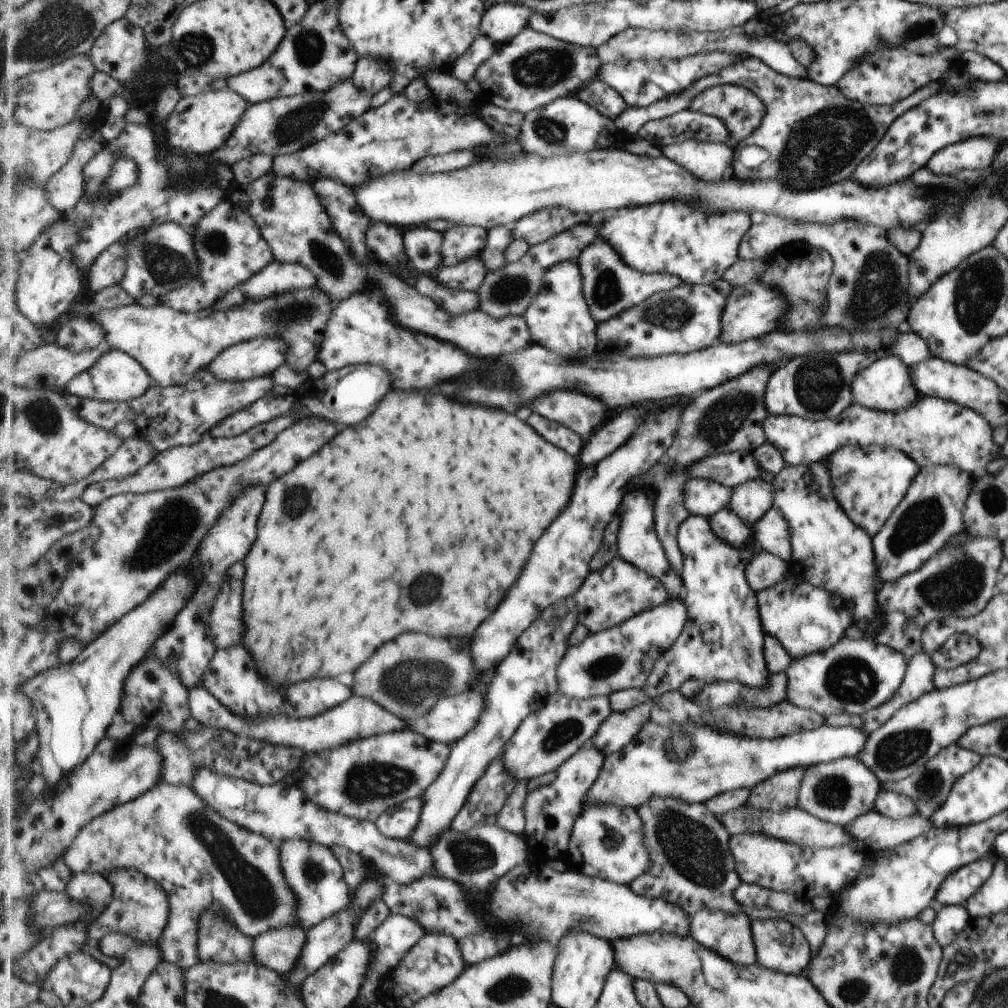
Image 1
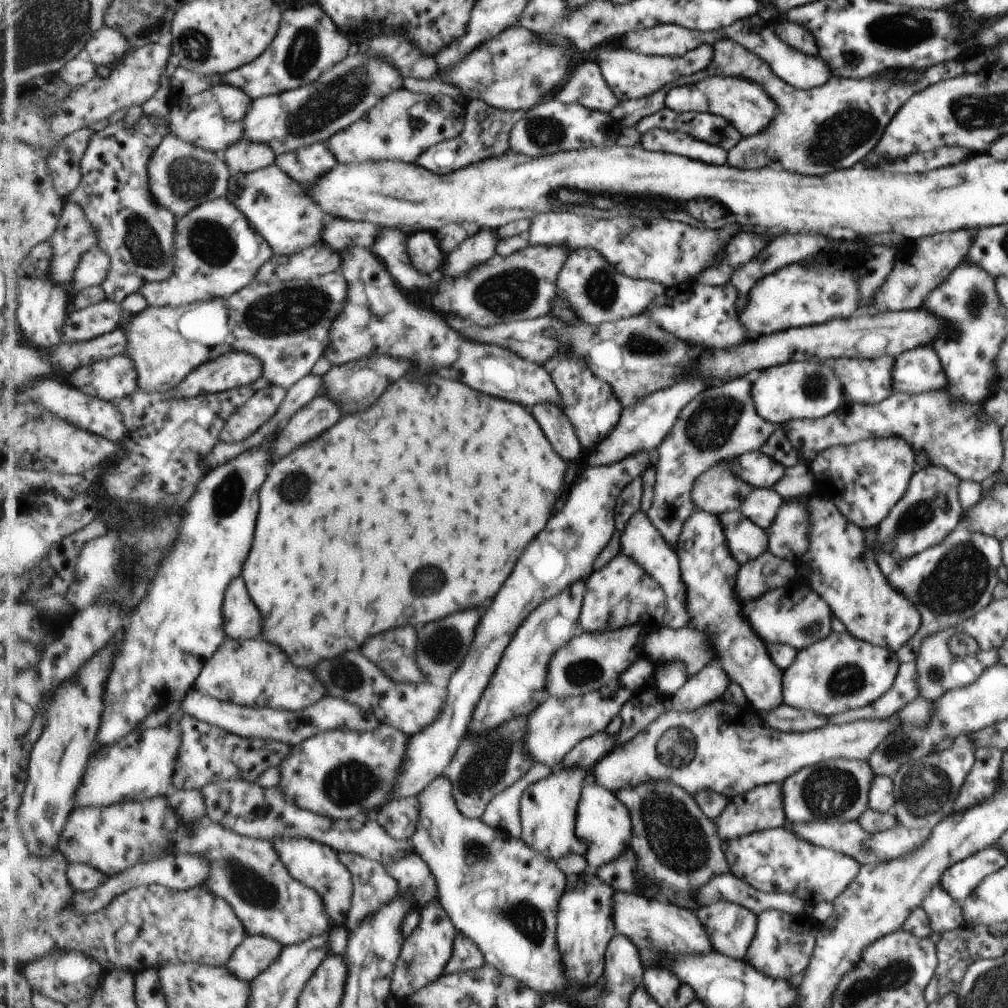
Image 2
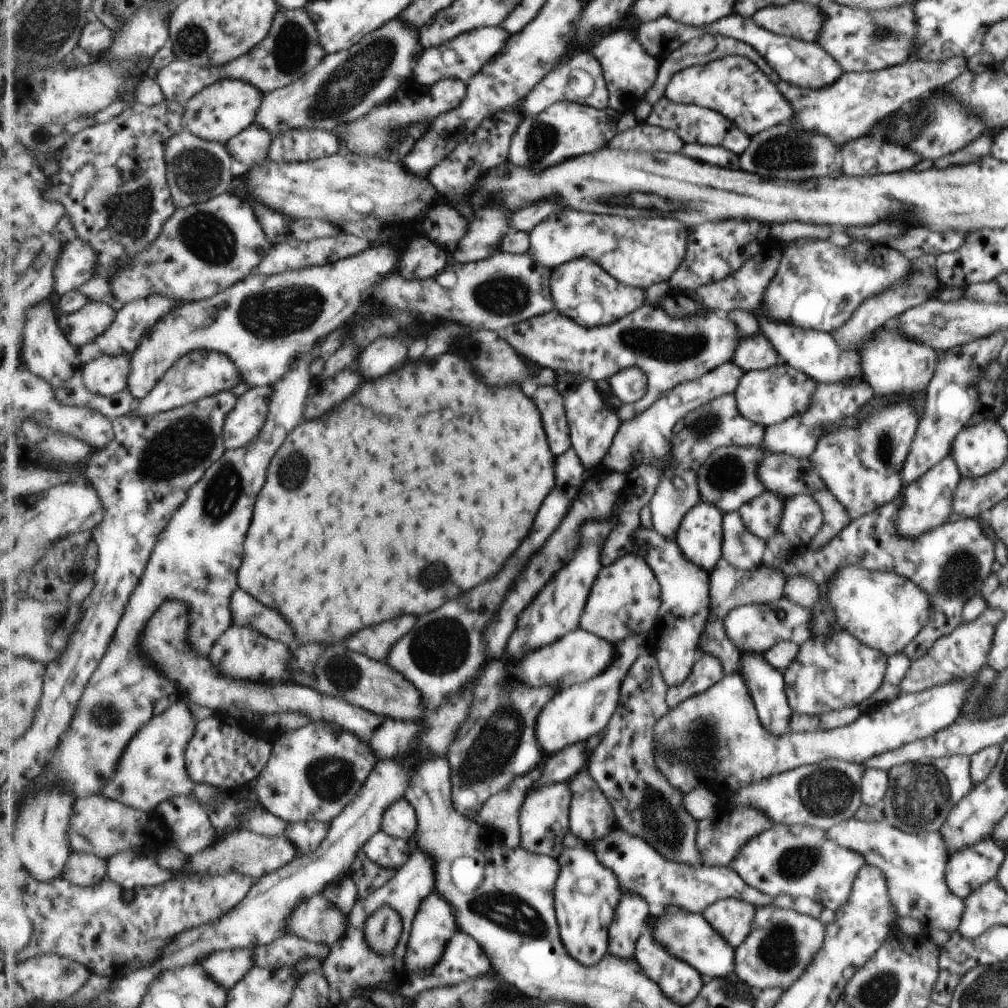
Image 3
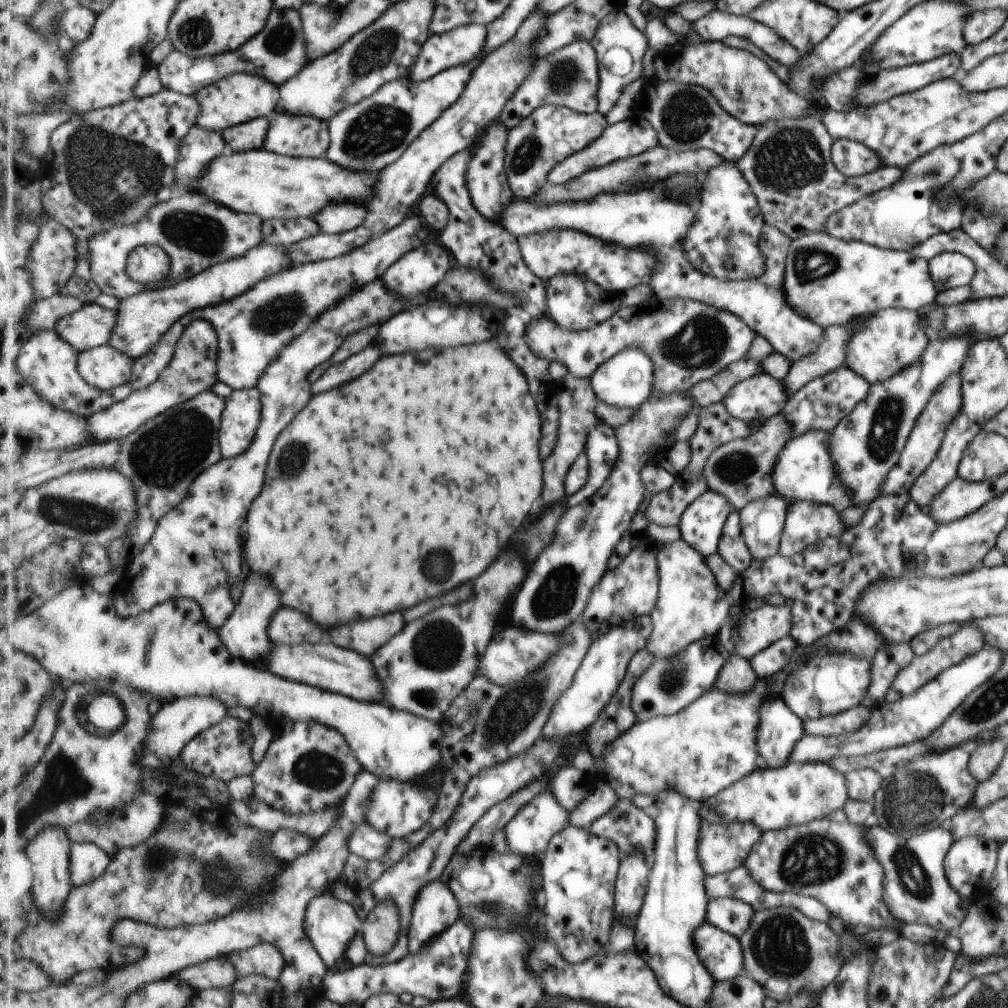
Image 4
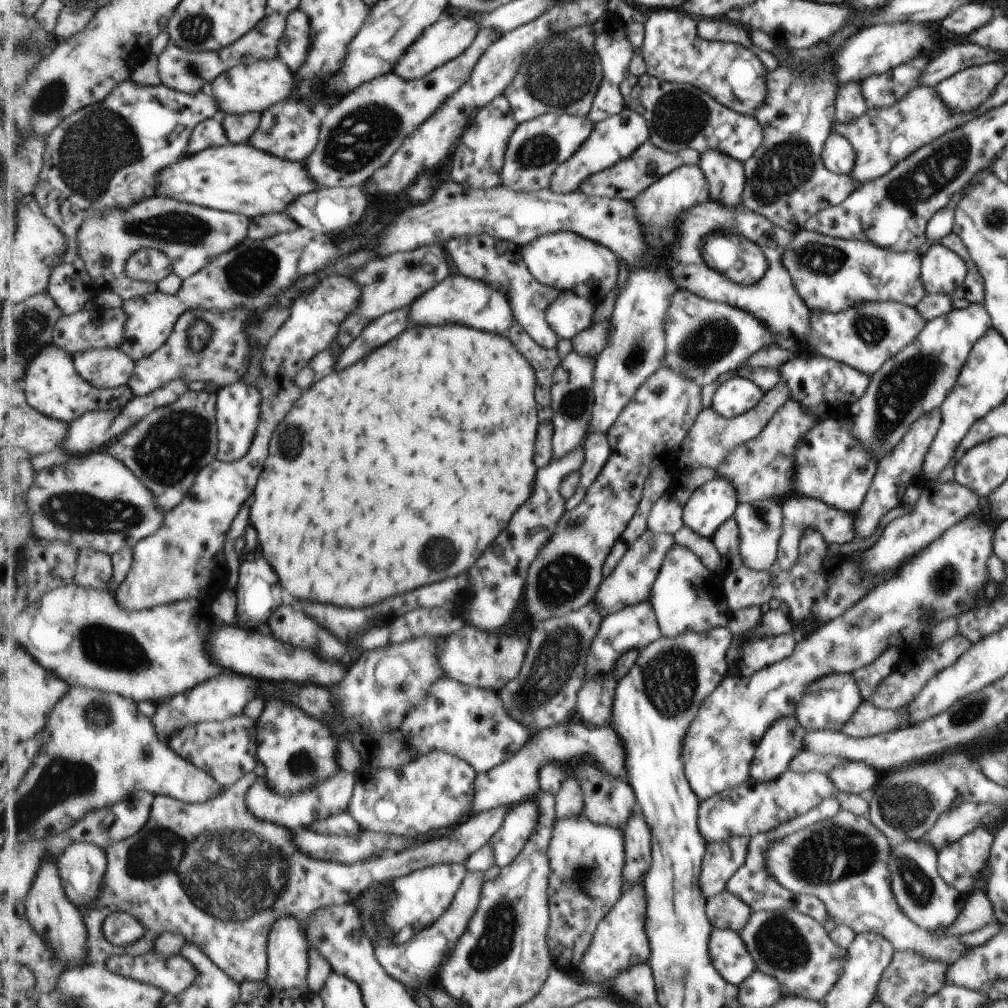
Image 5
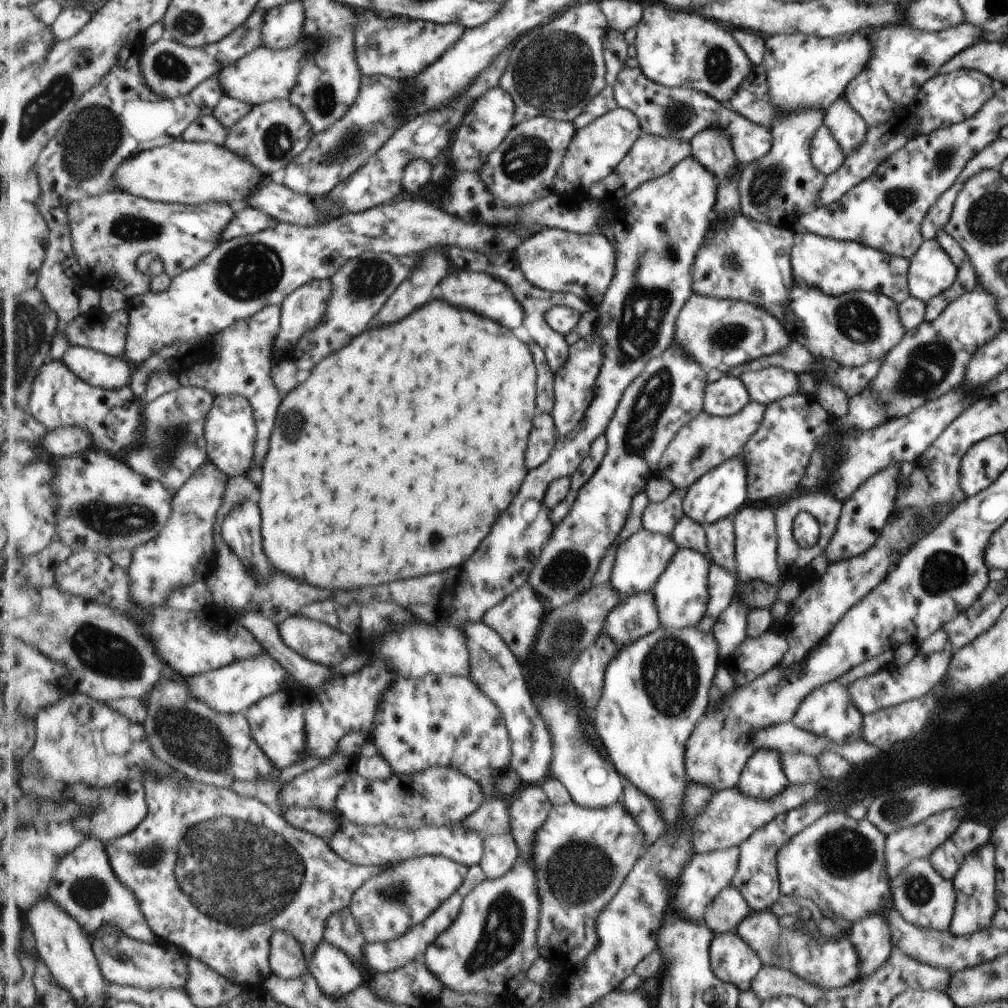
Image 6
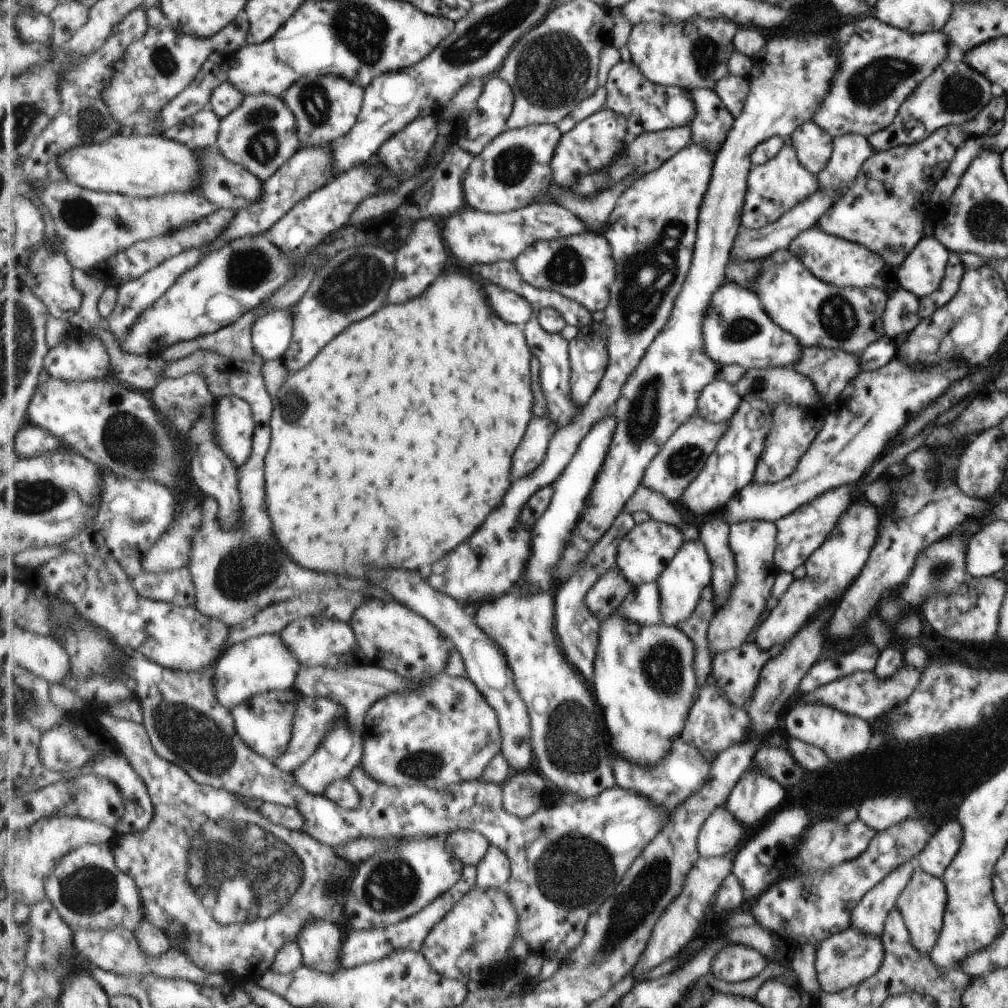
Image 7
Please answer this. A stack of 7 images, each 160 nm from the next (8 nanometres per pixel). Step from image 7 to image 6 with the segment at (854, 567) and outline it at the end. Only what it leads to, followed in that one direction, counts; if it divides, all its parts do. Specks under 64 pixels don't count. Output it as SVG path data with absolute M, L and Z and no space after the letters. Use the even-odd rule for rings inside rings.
M891 464L889 468L883 468L881 472L865 480L848 499L844 500L843 510L836 524L836 532L824 551L828 564L857 556L865 552L877 540L877 536L881 534L881 528L885 526L893 510L895 492L897 492L897 476L899 476L899 464Z

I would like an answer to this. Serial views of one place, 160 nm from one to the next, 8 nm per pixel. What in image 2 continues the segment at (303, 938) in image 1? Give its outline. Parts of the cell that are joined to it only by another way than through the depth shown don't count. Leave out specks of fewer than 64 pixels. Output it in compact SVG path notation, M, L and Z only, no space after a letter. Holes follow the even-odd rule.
M246 935L227 964L238 977L252 981L263 974L282 955L284 946L263 935Z

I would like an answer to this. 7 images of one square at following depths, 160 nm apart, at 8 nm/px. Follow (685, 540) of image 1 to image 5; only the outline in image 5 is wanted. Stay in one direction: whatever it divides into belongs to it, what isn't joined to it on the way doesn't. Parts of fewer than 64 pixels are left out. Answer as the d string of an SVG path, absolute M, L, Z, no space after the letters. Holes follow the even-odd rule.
M713 478L694 490L683 507L684 526L701 538L709 539L739 506L731 482ZM794 715L786 716L773 723L761 738L759 746L756 747L755 758L752 759L751 770L748 772L750 780L756 783L766 783L779 778L787 770L788 762L803 750L802 740L806 732L807 730L794 719Z

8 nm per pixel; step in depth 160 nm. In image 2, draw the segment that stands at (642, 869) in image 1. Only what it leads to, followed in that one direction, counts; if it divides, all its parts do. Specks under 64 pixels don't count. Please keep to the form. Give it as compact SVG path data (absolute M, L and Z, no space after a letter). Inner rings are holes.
M593 772L586 778L585 789L582 794L581 802L578 806L578 815L576 822L576 833L581 840L586 840L589 843L589 850L585 856L587 860L587 875L595 876L597 874L597 868L599 866L605 866L612 863L615 858L619 858L623 853L627 852L632 846L633 838L633 825L632 825L632 813L630 810L613 794L609 792L608 788L602 787L597 784L595 775Z

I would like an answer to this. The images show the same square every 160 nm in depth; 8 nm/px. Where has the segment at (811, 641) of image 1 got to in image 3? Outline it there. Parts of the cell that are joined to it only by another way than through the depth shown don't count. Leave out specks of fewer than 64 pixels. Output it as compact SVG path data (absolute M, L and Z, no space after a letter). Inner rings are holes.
M784 597L767 604L749 603L733 607L723 619L723 626L728 639L736 646L739 656L747 652L762 655L774 644L789 641L799 646L813 636L812 610L796 605Z

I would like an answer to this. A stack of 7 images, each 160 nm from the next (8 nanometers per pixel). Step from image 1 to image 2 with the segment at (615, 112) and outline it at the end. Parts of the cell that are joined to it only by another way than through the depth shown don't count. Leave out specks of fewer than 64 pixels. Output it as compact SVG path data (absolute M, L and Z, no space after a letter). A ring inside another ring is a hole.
M596 61L579 64L569 76L568 83L554 97L567 104L582 104L606 113L611 113L621 102Z

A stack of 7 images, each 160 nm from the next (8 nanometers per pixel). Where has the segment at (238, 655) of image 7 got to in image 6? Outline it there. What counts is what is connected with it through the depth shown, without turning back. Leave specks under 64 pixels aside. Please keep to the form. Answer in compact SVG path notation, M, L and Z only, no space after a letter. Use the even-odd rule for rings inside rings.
M263 652L259 656L234 662L216 671L186 677L186 682L193 697L208 704L217 712L245 714L249 707L261 699L285 688L285 672L287 671L277 660L269 653Z

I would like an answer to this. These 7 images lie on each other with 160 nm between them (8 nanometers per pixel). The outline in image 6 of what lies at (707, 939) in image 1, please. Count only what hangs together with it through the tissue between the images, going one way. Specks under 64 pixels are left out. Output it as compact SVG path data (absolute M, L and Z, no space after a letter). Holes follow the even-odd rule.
M730 884L719 892L705 911L705 924L714 933L729 933L749 914L744 897Z

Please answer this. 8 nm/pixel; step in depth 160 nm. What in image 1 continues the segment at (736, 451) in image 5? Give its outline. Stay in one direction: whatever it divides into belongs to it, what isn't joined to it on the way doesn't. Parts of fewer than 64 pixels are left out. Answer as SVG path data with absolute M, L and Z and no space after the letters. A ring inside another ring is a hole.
M689 477L684 484L683 506L689 515L708 518L727 508L730 498L731 488L715 481Z

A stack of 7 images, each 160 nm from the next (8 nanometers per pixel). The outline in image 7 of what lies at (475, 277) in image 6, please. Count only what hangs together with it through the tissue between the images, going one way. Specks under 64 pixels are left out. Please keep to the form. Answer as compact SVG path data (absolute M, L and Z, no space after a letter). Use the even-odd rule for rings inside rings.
M494 282L485 284L484 290L489 296L489 304L493 304L493 310L503 320L509 320L509 322L519 326L524 326L531 320L533 308L526 298Z

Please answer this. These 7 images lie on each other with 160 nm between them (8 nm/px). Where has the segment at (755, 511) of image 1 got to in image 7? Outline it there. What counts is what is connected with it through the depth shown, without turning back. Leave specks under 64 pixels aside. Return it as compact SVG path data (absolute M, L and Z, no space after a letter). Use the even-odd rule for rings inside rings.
M743 521L728 525L728 543L735 554L737 582L733 586L729 598L719 605L709 621L706 630L706 647L710 660L720 652L740 647L750 639L759 614L765 610L765 600L770 595L771 585L780 569L771 564L771 554L776 550L776 526L774 522Z

